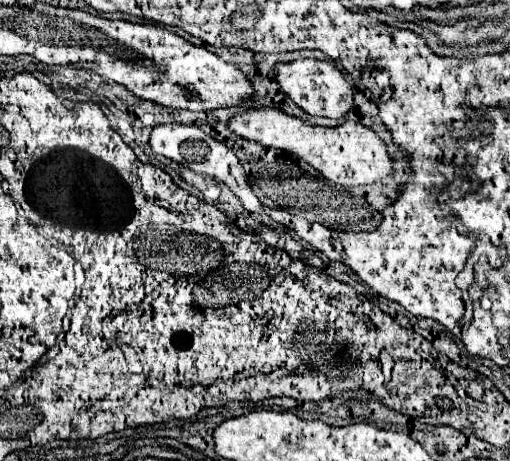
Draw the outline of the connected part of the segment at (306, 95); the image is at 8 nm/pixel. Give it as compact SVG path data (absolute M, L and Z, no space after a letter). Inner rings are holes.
M297 59L291 63L277 63L273 67L273 81L279 85L279 89L295 101L305 113L309 115L323 115L339 119L353 107L353 89L345 81L343 73L329 65L327 61L319 59Z

